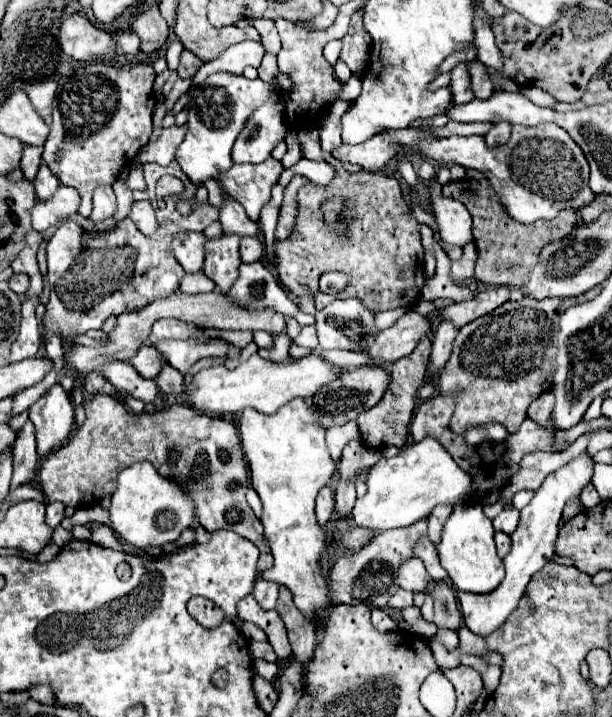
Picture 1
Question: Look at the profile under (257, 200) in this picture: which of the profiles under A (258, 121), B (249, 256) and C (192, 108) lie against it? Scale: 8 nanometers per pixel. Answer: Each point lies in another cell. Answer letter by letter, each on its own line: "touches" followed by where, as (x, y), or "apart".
A: touches (252, 163)
B: apart
C: touches (224, 170)

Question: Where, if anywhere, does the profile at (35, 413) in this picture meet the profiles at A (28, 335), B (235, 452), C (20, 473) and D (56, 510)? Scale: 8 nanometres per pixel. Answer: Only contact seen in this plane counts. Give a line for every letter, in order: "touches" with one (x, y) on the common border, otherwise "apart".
A: apart
B: touches (60, 445)
C: touches (35, 436)
D: apart

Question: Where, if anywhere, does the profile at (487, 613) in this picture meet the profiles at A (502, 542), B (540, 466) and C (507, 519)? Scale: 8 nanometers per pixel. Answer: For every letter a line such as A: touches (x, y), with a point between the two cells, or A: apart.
A: touches (509, 548)
B: touches (558, 468)
C: touches (517, 523)

